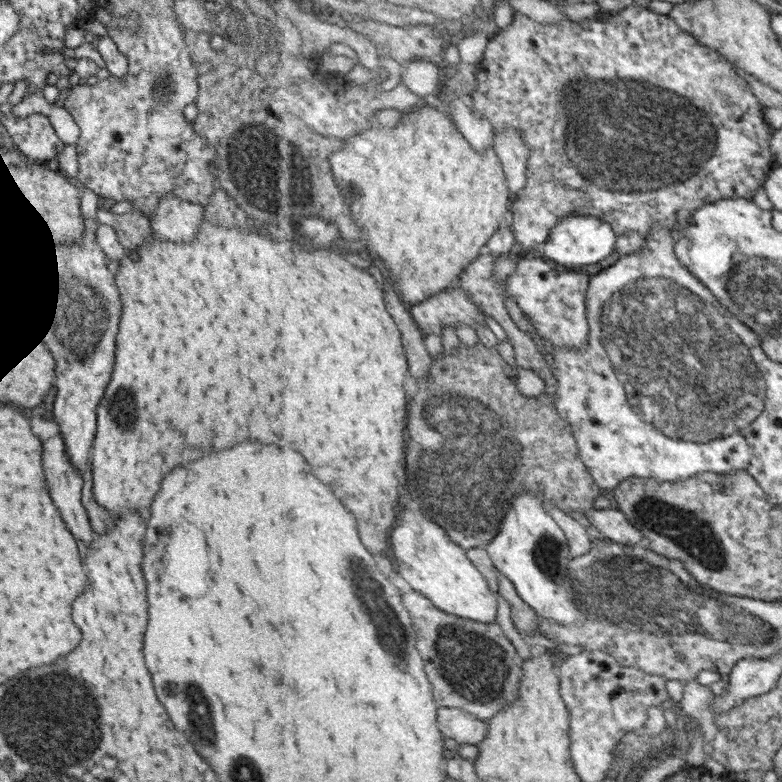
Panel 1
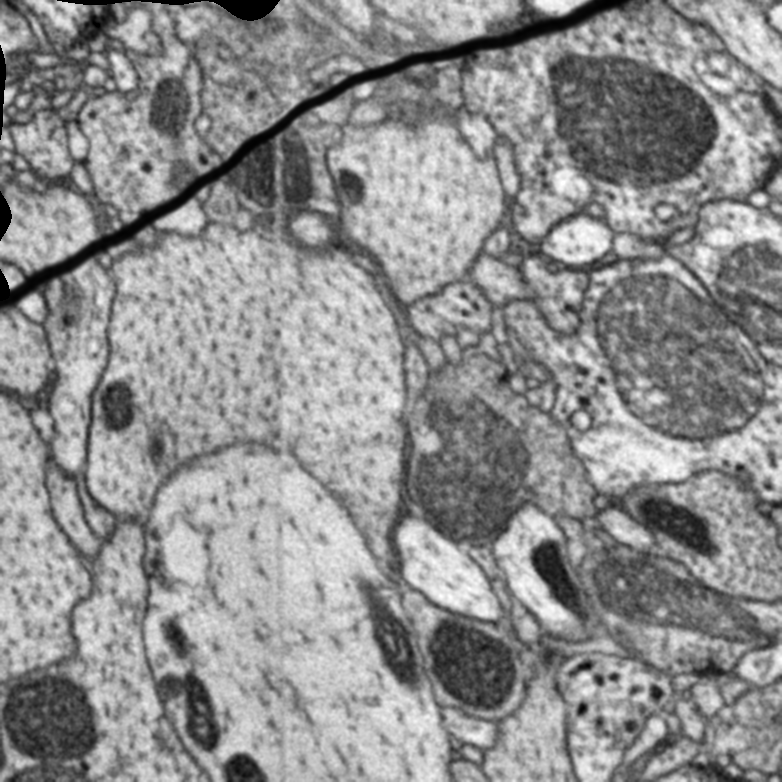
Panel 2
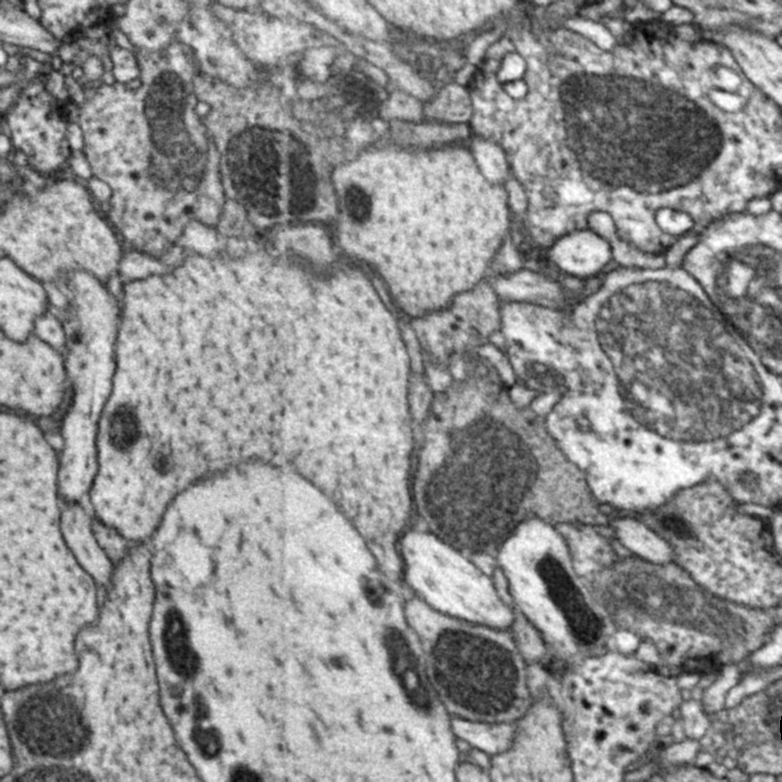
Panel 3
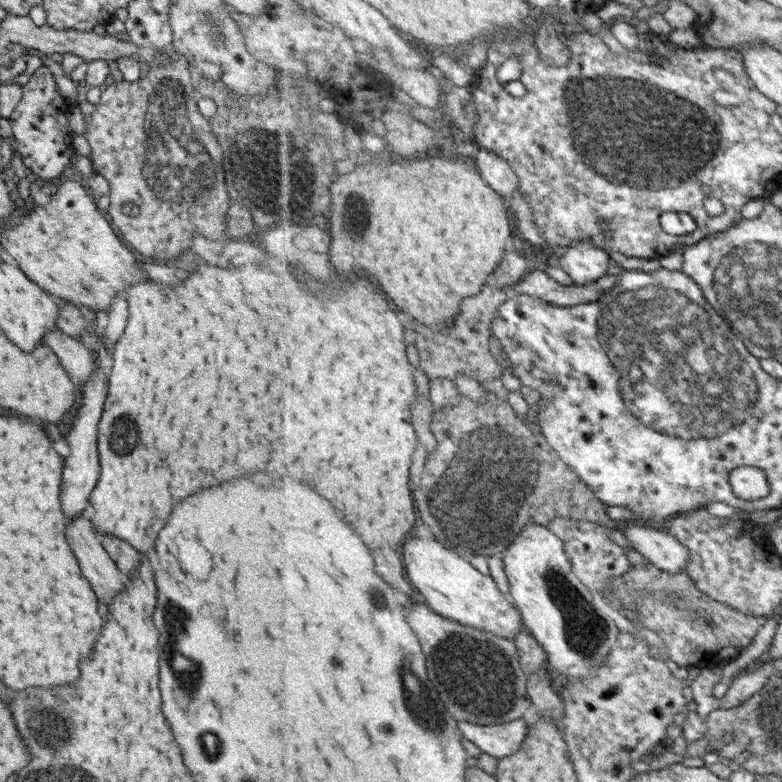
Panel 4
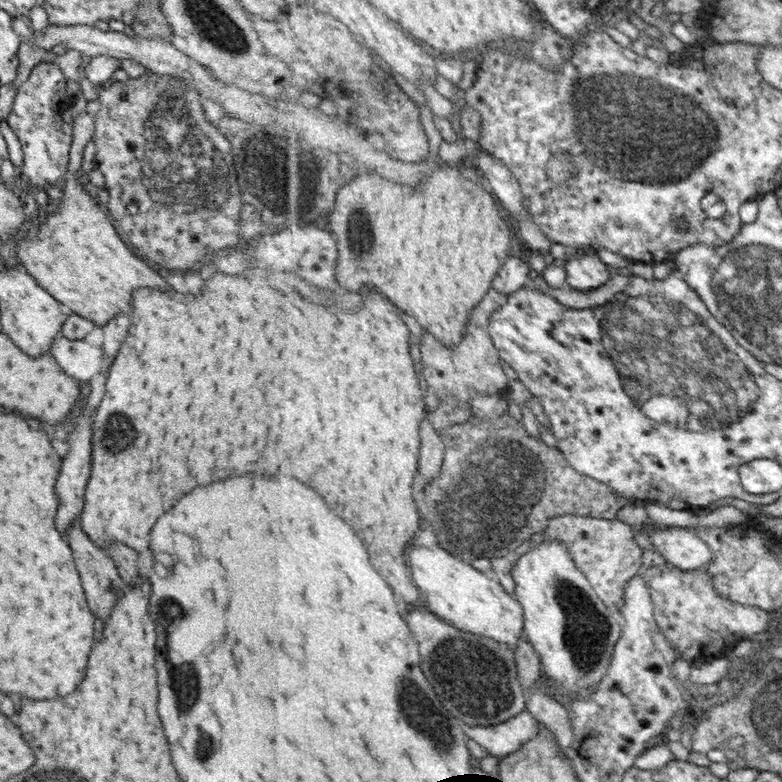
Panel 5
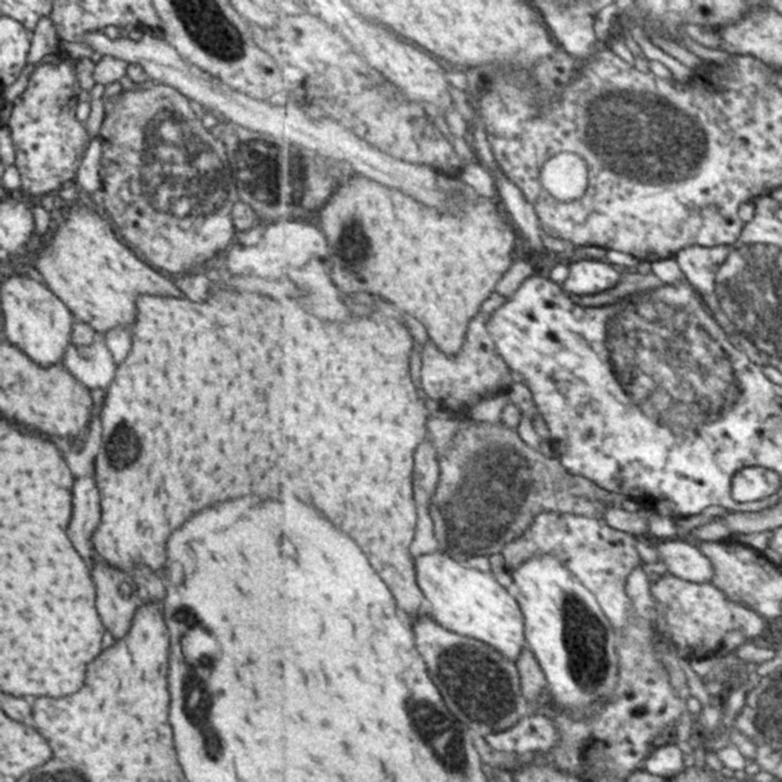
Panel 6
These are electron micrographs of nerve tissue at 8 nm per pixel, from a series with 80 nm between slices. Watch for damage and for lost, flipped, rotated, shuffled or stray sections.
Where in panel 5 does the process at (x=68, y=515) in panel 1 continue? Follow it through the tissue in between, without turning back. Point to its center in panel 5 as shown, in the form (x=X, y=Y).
(x=102, y=586)

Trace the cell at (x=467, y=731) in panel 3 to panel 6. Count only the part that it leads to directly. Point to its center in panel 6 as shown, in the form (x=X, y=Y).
(x=536, y=734)

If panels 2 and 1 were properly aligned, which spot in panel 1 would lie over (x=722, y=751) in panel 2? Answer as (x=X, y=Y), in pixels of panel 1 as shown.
(x=723, y=752)

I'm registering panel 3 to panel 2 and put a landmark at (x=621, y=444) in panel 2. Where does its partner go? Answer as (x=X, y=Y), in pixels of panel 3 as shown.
(x=623, y=448)

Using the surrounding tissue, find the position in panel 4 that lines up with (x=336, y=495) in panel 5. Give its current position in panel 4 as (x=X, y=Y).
(x=337, y=502)

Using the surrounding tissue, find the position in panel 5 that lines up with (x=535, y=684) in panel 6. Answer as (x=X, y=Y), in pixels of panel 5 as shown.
(x=532, y=682)

